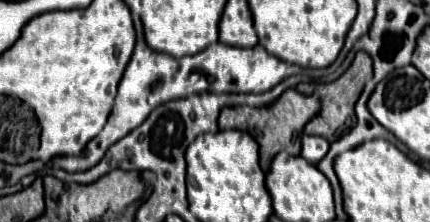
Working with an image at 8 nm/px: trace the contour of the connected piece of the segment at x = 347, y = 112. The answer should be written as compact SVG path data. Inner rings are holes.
M357 51L357 55L355 55L351 67L349 67L337 81L329 83L329 85L323 85L323 87L319 89L319 91L321 91L321 113L319 113L313 121L307 123L305 133L307 133L307 135L321 135L321 137L325 137L325 139L331 141L331 143L337 141L339 135L349 133L349 131L355 127L355 123L357 123L357 117L355 117L355 103L357 103L357 99L361 97L363 87L365 87L365 83L367 83L371 77L373 77L373 61L371 61L371 57L369 57L365 51Z

